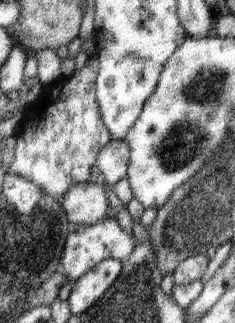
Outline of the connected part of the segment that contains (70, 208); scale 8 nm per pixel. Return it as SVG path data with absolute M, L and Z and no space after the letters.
M78 183L68 193L59 197L67 219L73 226L95 225L105 219L109 199L102 183Z

